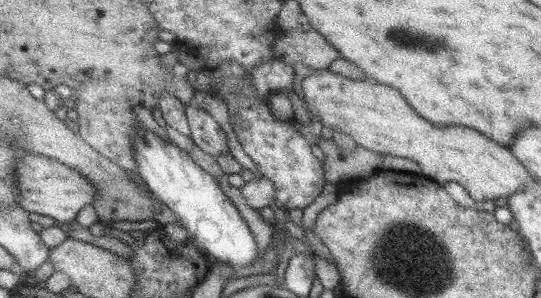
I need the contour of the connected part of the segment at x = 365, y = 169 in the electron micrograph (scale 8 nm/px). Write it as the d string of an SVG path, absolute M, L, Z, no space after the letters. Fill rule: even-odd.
M317 137L315 146L318 146L323 154L323 176L327 183L341 186L341 183L351 179L361 181L373 176L382 170L383 155L367 150L361 145L356 145L351 152L343 151L335 141Z

